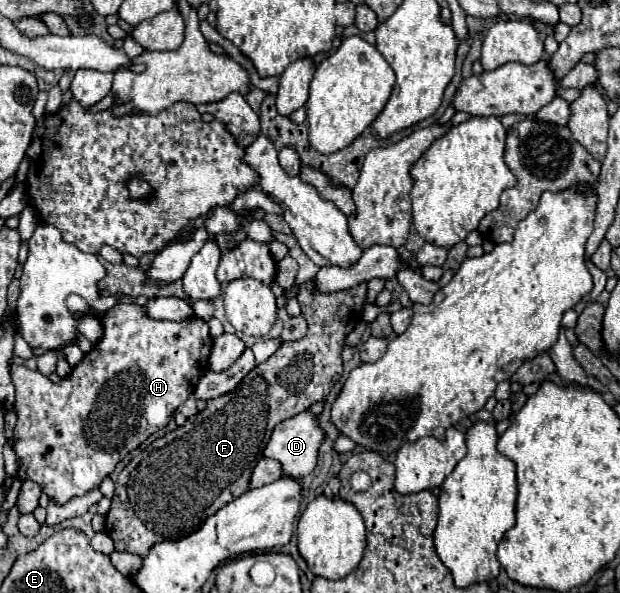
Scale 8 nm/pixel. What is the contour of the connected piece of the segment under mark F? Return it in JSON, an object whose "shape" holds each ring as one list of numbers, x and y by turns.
{"shape":[[310,281,300,285,298,303,302,307,302,315,308,321,306,337,298,341,284,341,280,349,272,357,268,357,264,363,258,363,234,391,208,399,206,407,198,411,194,417,188,417,182,427,176,427,164,437,152,441,142,451,142,455,138,455,138,463,134,465,134,469,132,469,132,463,122,469,122,473,116,479,112,509,106,515,106,533,114,539,116,551,136,553,146,557,156,543,166,539,174,539,174,541,184,539,190,533,198,531,210,515,214,515,220,507,224,507,226,503,230,503,232,499,236,499,248,489,250,475,256,463,264,457,262,453,270,441,274,427,280,425,284,419,290,419,310,409,314,403,324,401,326,395,332,391,332,387,340,381,342,377,340,353,344,347,344,339,362,319,364,301,366,301,366,283,346,291,328,293,328,295,316,293]]}

